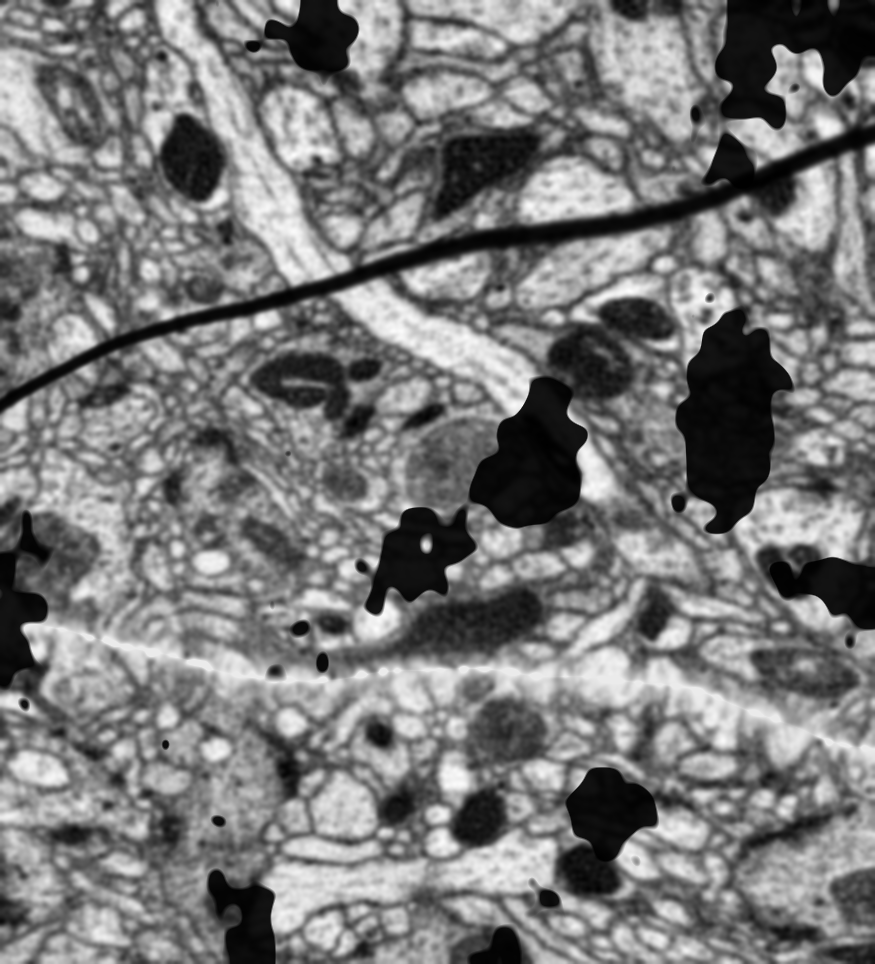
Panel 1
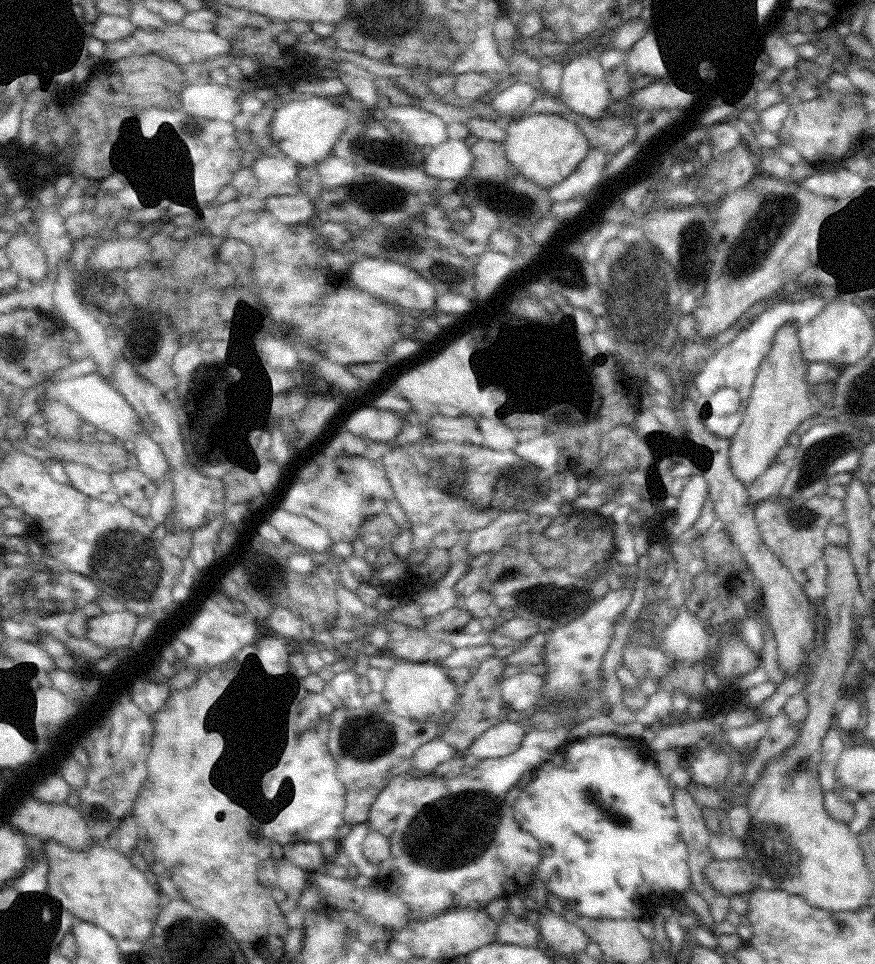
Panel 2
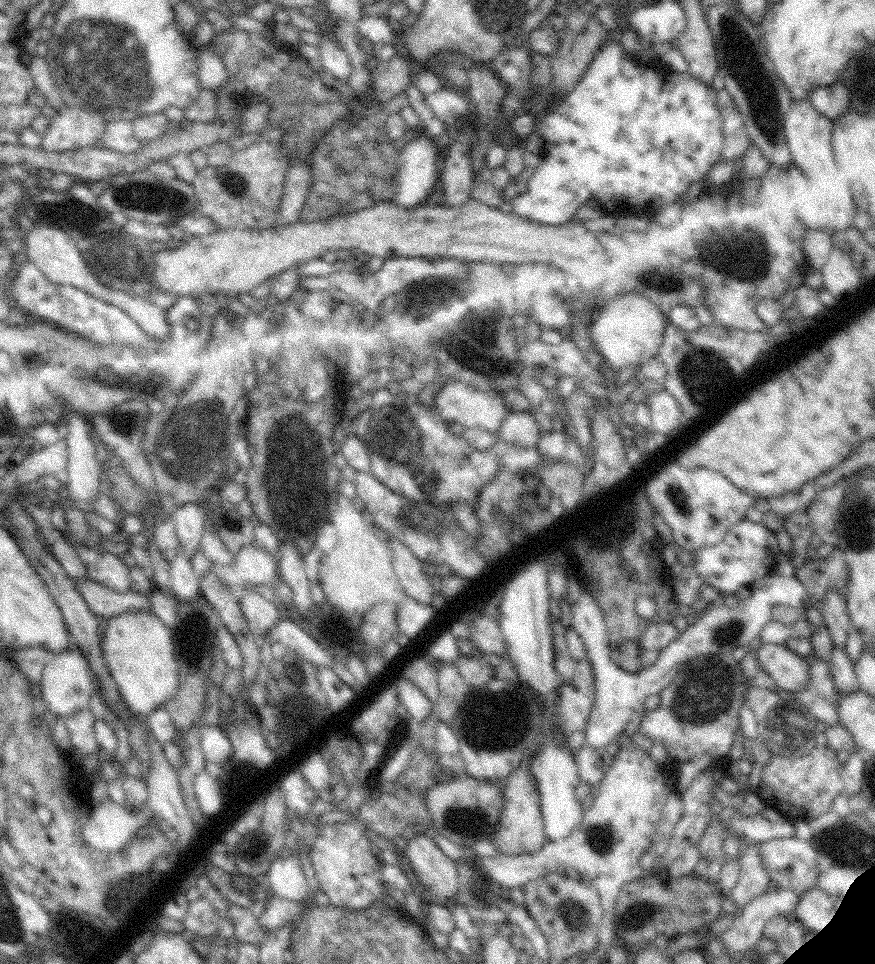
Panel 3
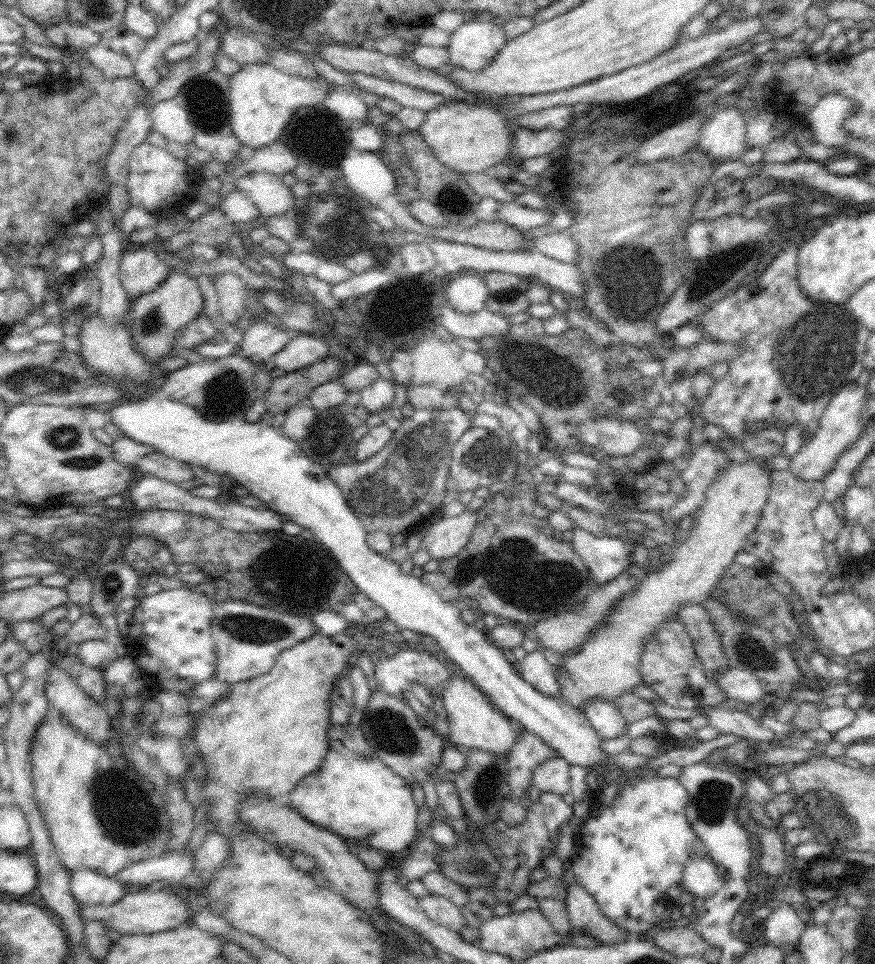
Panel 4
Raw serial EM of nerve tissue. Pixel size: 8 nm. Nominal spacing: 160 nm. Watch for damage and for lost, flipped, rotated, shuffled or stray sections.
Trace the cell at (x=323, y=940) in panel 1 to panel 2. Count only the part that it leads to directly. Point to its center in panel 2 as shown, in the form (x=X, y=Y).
(x=583, y=85)

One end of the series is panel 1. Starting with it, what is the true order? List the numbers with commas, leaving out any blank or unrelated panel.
1, 4, 3, 2

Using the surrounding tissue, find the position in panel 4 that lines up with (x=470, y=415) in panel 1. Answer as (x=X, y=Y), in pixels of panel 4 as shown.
(x=390, y=519)

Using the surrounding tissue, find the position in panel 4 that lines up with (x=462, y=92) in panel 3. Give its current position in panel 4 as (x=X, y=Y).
(x=761, y=740)

